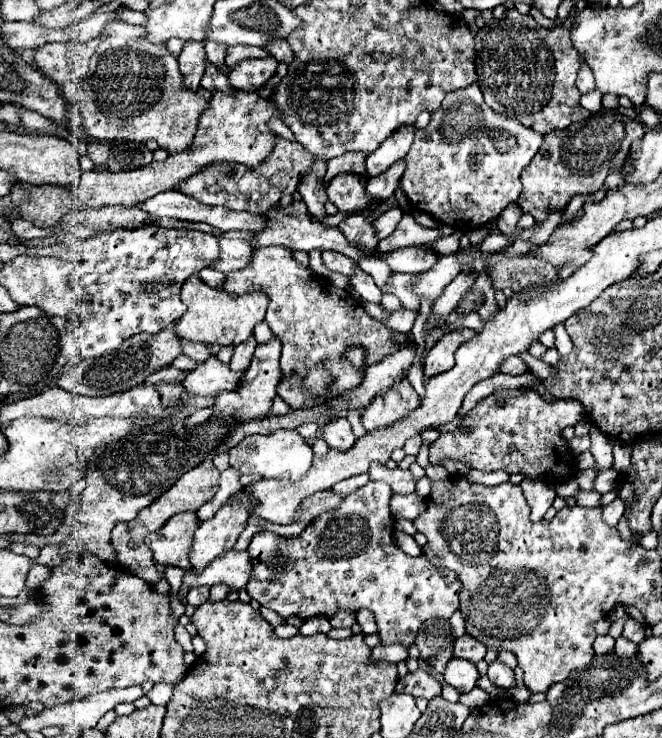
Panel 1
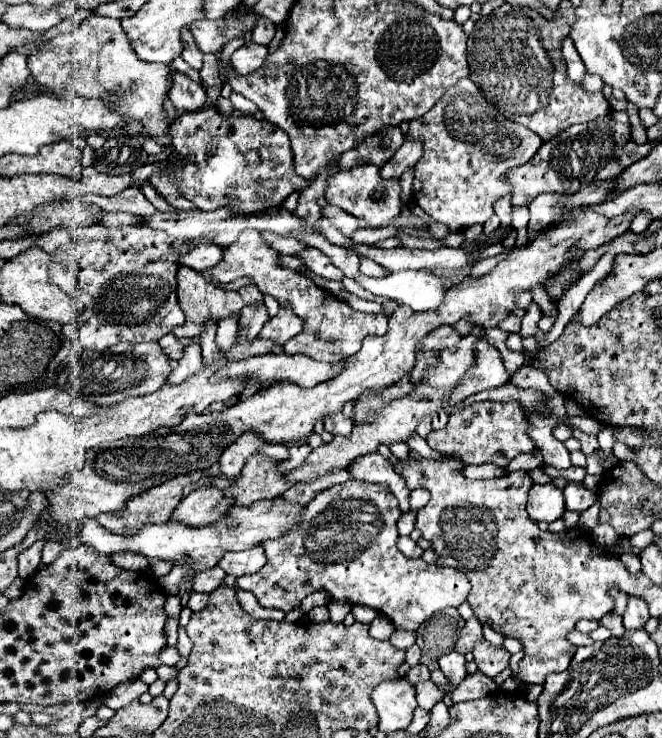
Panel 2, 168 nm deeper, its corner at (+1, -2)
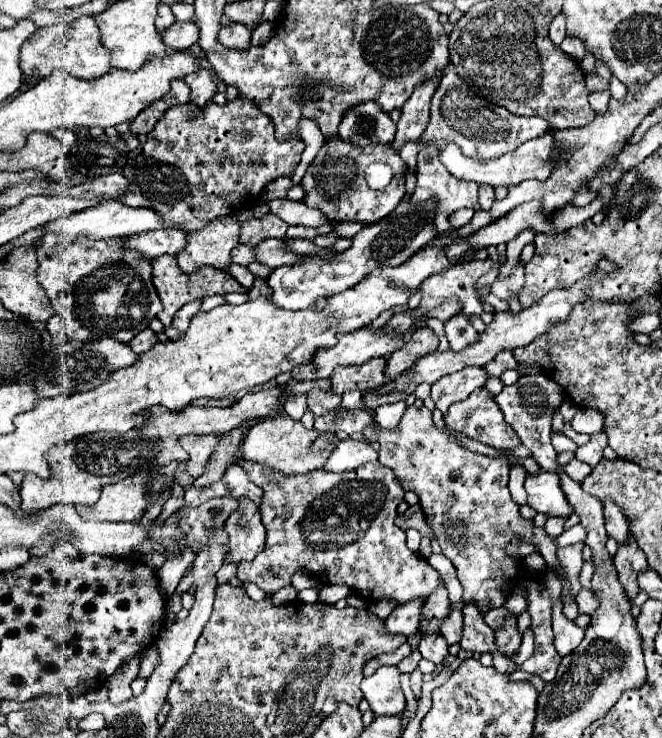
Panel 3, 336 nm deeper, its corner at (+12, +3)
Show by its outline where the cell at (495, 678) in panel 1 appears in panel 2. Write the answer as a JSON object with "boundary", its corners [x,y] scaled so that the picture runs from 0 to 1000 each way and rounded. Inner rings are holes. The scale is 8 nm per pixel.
{"boundary":[[[727,867],[718,873],[715,889],[724,908],[742,919],[757,913],[769,902],[769,892],[772,892],[772,886],[760,875],[745,875],[736,867]]]}

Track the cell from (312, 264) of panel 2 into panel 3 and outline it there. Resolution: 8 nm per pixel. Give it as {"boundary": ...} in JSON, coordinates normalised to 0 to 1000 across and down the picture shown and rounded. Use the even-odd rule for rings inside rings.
{"boundary":[[[399,324],[393,332],[384,335],[387,351],[411,364],[423,362],[423,359],[447,359],[459,351],[459,346],[444,343],[444,340],[432,340],[429,324]]]}

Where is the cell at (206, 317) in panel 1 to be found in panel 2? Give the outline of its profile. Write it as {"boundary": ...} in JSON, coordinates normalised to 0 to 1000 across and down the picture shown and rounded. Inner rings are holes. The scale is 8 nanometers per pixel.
{"boundary":[[[273,360],[270,369],[267,369],[267,407],[270,407],[270,415],[279,425],[279,439],[267,442],[261,447],[261,453],[267,458],[292,458],[292,455],[301,455],[307,450],[307,439],[313,431],[340,431],[340,428],[349,428],[349,425],[361,425],[367,415],[376,415],[376,412],[385,412],[391,415],[397,409],[397,398],[391,393],[385,393],[385,388],[370,388],[364,393],[337,393],[337,390],[328,390],[322,385],[316,385],[301,369],[282,363],[282,360]]]}

